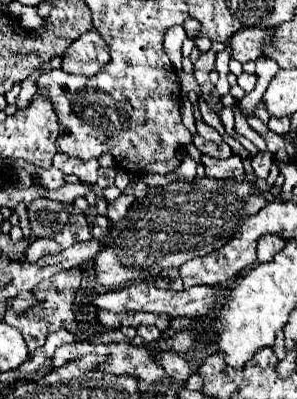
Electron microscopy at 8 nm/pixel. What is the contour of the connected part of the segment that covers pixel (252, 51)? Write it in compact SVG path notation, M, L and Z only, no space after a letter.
M248 28L248 30L238 30L228 46L230 46L230 56L238 62L250 62L262 56L262 48L270 42L272 30L262 30L262 28Z

